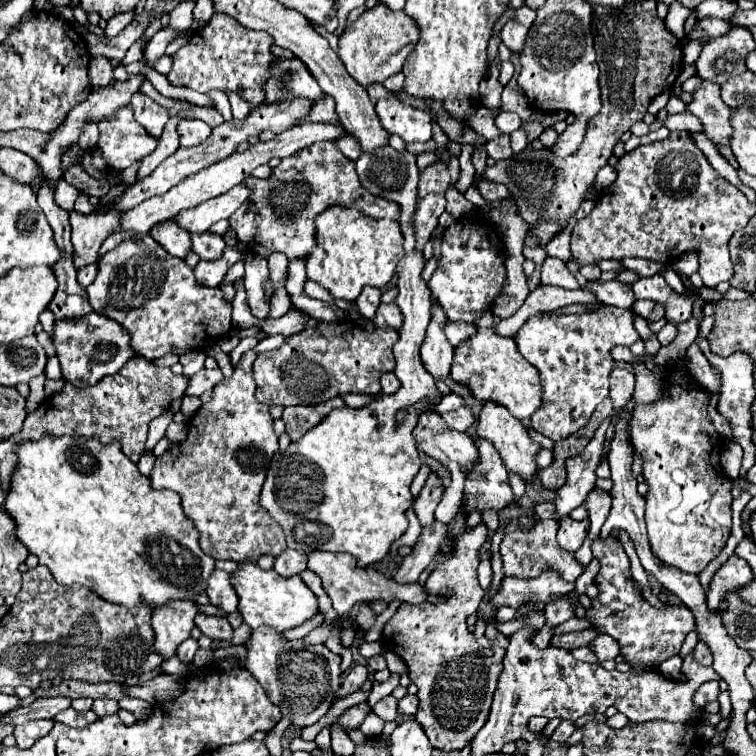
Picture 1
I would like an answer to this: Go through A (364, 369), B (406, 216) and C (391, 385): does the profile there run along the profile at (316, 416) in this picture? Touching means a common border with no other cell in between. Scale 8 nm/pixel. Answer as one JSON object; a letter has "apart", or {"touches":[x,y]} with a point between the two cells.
{"A":{"touches":[313,404]},"B":{"touches":[319,422]},"C":"apart"}

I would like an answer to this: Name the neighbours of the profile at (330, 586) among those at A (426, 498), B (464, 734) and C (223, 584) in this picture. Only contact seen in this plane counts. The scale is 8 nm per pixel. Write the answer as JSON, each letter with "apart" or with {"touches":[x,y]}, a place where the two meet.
{"A":"apart","B":{"touches":[428,602]},"C":"apart"}

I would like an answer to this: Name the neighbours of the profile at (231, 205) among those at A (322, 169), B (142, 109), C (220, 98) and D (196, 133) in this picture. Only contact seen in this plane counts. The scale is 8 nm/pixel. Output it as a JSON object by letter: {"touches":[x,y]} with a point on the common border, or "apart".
{"A":{"touches":[244,201]},"B":"apart","C":"apart","D":"apart"}

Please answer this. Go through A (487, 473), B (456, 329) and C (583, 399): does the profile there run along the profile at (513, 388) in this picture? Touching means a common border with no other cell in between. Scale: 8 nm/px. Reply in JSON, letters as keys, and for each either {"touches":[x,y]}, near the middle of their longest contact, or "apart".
{"A":"apart","B":{"touches":[469,336]},"C":{"touches":[535,369]}}

